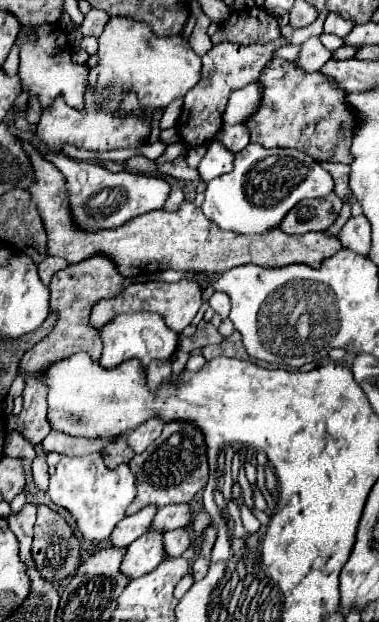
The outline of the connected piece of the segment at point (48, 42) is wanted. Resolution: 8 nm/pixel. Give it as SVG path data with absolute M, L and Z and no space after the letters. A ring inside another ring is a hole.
M20 26L20 34L16 38L16 44L20 46L20 92L28 92L28 96L36 96L42 110L48 108L58 96L64 98L68 106L74 106L78 110L84 110L84 92L86 92L86 76L88 66L86 64L74 64L72 52L68 44L66 30L60 26ZM28 30L36 32L36 40L28 40Z

